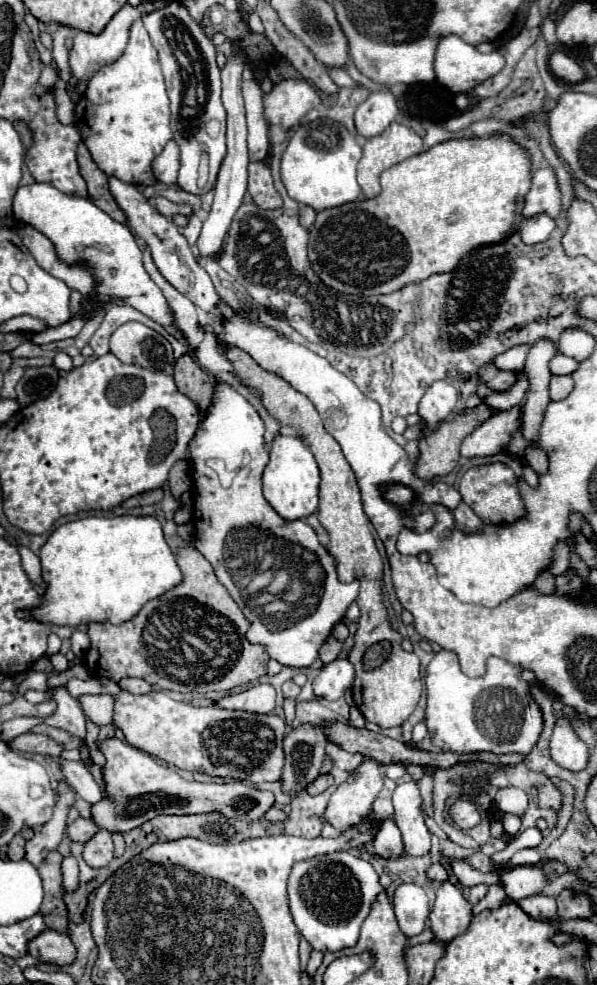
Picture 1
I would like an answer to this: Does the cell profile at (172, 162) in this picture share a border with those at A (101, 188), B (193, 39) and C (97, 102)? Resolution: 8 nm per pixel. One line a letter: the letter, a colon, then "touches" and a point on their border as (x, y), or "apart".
A: apart
B: touches (179, 159)
C: touches (154, 158)

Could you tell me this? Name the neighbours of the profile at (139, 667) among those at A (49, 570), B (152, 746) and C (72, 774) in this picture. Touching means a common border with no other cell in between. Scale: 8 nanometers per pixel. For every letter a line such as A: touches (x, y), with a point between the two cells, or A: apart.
A: touches (147, 601)
B: touches (111, 678)
C: apart

